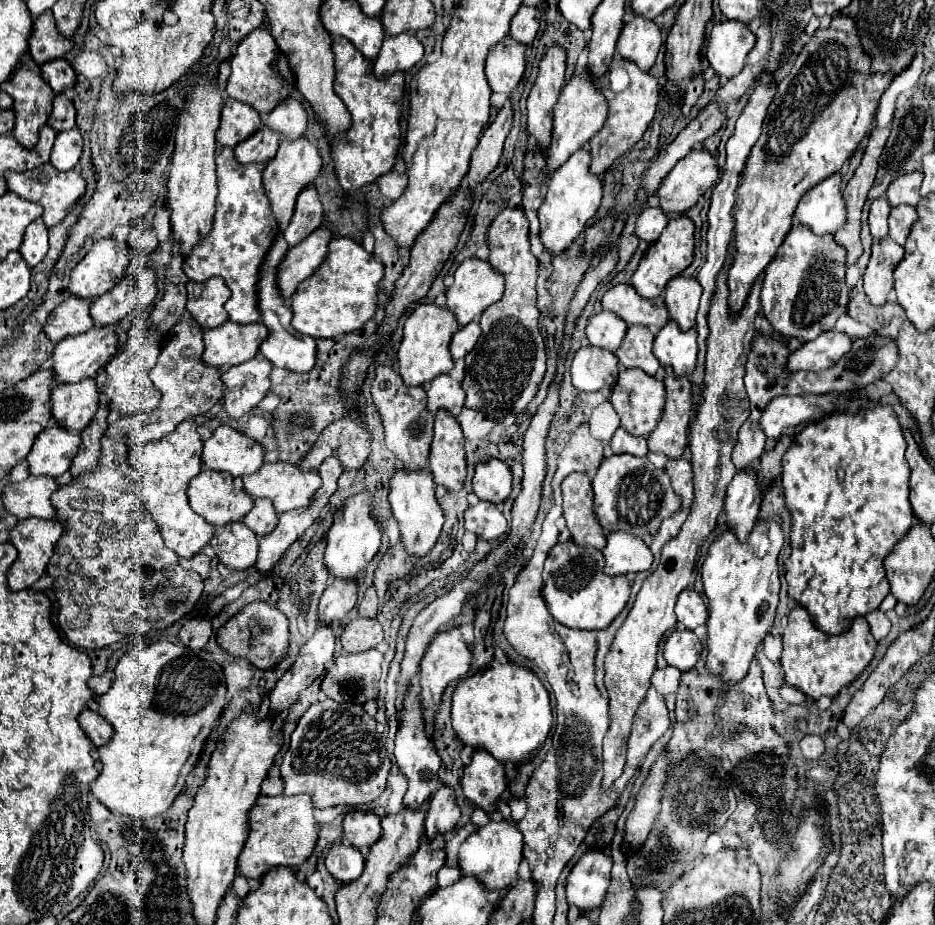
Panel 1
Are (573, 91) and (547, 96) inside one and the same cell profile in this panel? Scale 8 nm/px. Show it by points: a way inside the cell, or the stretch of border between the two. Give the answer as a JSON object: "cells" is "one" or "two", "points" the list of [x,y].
{"cells":"two","points":[[544,152],[547,150],[547,147],[551,144],[551,133],[553,133],[554,129],[554,106],[558,103],[562,88],[565,86],[566,83]]}

